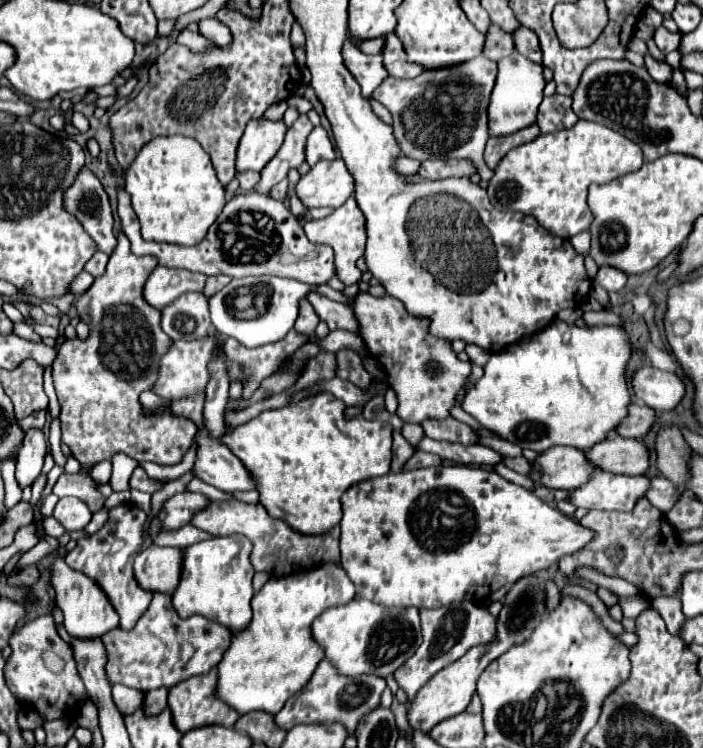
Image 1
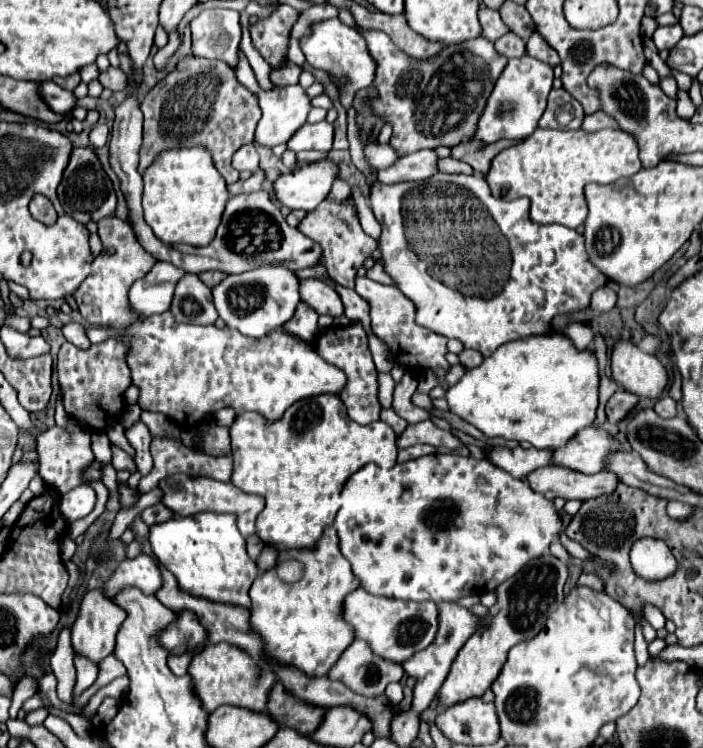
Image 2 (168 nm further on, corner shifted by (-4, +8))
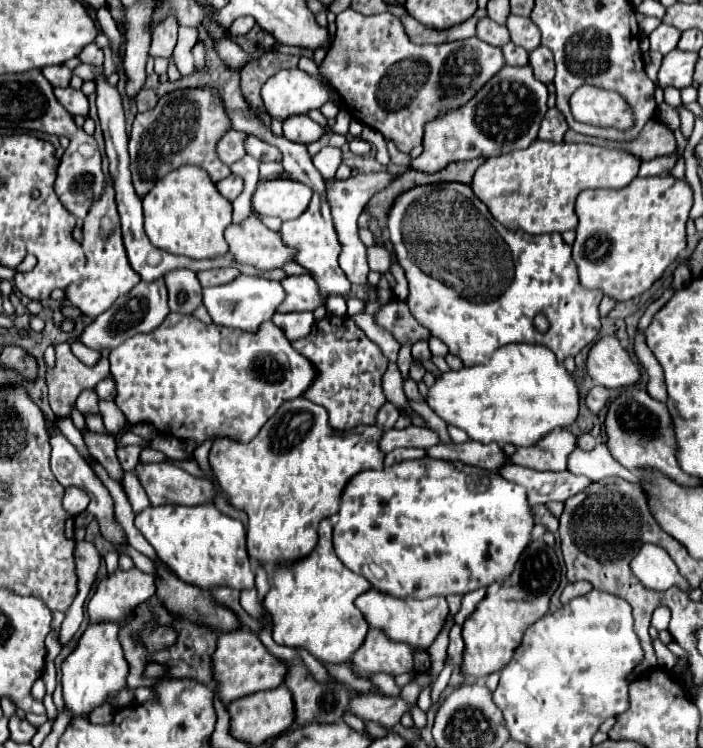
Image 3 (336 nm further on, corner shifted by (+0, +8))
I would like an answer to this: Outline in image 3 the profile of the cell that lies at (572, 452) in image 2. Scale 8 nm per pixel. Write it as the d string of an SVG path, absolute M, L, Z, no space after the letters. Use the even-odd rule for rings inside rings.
M562 428L550 432L548 438L542 438L538 446L518 448L516 454L510 456L510 462L534 470L564 472L568 470L568 456L574 448L578 448L578 438L570 430Z

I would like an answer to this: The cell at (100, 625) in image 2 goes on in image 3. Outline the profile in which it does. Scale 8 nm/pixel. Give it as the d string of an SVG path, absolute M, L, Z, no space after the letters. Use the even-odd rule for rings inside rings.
M92 622L78 640L76 648L60 664L62 686L64 686L64 704L78 718L86 712L92 712L94 706L100 706L108 700L110 694L126 686L128 662L120 644L120 626L116 622Z

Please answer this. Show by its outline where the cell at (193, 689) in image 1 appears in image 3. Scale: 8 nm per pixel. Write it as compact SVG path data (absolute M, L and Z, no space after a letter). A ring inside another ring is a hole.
M236 630L230 634L220 634L218 646L212 654L212 682L214 692L218 694L222 704L228 704L236 698L244 698L256 692L278 688L284 680L284 674L286 666L278 666L278 658L274 658L266 650L256 632Z

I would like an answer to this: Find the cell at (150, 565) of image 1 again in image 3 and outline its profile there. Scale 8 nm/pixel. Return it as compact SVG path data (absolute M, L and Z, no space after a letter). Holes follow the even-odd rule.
M130 568L130 570L116 570L112 574L108 574L104 580L100 580L96 584L96 592L88 602L88 612L90 612L90 622L118 622L128 610L136 608L138 604L146 602L148 598L152 598L156 592L154 586L154 578L138 568Z

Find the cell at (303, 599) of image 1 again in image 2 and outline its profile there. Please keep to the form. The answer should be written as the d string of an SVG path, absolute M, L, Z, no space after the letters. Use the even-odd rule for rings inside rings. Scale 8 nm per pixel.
M328 526L314 552L296 550L304 562L304 578L296 584L286 584L278 578L276 570L262 572L250 588L252 598L252 626L262 636L270 658L282 664L300 668L308 676L326 676L330 666L340 658L342 650L354 642L354 628L344 622L344 598L360 586L350 562L338 548L334 526Z

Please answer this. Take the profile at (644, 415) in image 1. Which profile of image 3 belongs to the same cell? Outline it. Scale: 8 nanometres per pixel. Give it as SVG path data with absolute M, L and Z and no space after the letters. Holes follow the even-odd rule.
M594 386L594 388L590 390L590 394L586 396L586 406L588 406L594 414L598 414L608 402L610 402L610 390L604 388L604 386Z

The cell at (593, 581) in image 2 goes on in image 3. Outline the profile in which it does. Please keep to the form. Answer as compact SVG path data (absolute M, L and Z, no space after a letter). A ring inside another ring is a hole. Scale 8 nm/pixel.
M580 580L580 582L572 582L572 584L568 584L568 586L564 588L560 600L562 600L562 604L566 604L566 602L570 602L572 598L582 596L582 594L586 594L586 592L590 592L590 590L592 590L592 586L590 586L588 582L584 582L584 580Z

